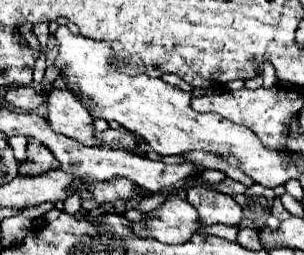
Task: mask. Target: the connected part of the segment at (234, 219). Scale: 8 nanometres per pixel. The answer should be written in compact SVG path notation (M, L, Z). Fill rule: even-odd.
M197 186L187 190L187 202L197 208L199 220L205 226L211 224L227 224L237 226L243 218L241 206L235 202L233 196L217 192L215 188Z

